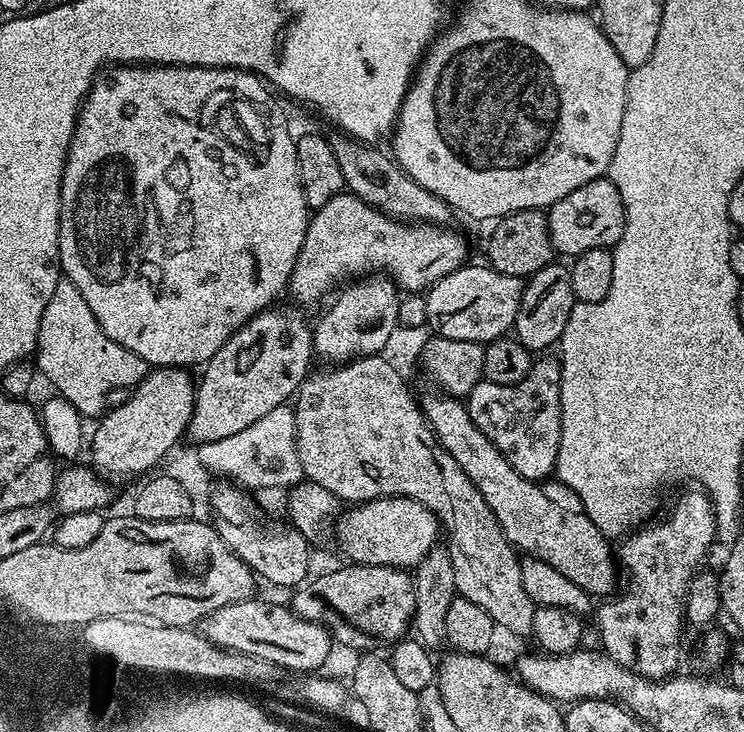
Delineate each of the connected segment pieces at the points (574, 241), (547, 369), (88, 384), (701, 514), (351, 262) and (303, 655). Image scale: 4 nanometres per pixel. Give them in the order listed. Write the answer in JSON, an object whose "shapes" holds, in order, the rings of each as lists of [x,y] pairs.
{"shapes":[[[[607,178],[591,180],[578,190],[570,190],[566,198],[558,198],[552,207],[547,209],[548,233],[553,249],[567,258],[581,256],[586,250],[595,248],[611,249],[622,240],[624,229],[624,203],[622,194]]],[[[537,359],[517,384],[492,384],[482,379],[467,394],[466,407],[474,426],[522,474],[522,478],[549,479],[555,473],[560,441],[560,362]]],[[[66,278],[54,286],[46,310],[42,310],[42,322],[38,326],[38,338],[34,353],[34,364],[39,375],[45,376],[58,393],[58,396],[70,402],[84,418],[99,417],[108,404],[108,395],[116,387],[133,389],[150,371],[150,366],[138,354],[118,346],[98,326],[86,298],[78,291],[78,286]]],[[[695,490],[696,492],[684,492],[676,501],[672,504],[672,509],[668,512],[668,517],[665,520],[653,519],[651,522],[645,523],[643,526],[637,527],[635,530],[627,533],[619,541],[618,544],[618,564],[622,569],[622,576],[628,579],[628,585],[617,591],[615,594],[607,597],[603,601],[604,604],[596,612],[596,628],[600,631],[600,644],[599,647],[602,649],[603,655],[609,656],[614,662],[618,662],[618,666],[624,666],[626,670],[630,670],[634,674],[639,676],[645,676],[647,680],[666,680],[669,676],[673,675],[677,671],[676,668],[680,664],[680,627],[685,627],[686,621],[684,618],[684,599],[688,593],[688,583],[694,578],[694,574],[701,571],[702,565],[700,564],[704,560],[704,555],[708,552],[708,547],[712,544],[712,539],[718,536],[718,517],[714,511],[713,501],[710,499],[707,491]]],[[[345,190],[334,198],[330,198],[326,206],[315,209],[311,213],[306,238],[302,242],[302,250],[296,259],[292,276],[288,280],[287,291],[292,292],[293,298],[297,300],[293,301],[297,305],[305,306],[304,304],[318,303],[328,291],[331,293],[349,278],[363,278],[369,274],[386,273],[397,289],[408,294],[420,294],[431,288],[446,274],[464,267],[469,259],[467,256],[468,244],[452,229],[452,226],[394,220],[385,212],[371,208],[366,202],[362,202],[351,192]]],[[[249,598],[237,604],[222,606],[214,614],[205,616],[202,621],[202,635],[214,646],[231,652],[241,652],[262,658],[276,665],[277,669],[289,668],[299,674],[312,674],[328,660],[334,649],[334,641],[323,624],[304,620],[296,615],[291,607],[280,604],[267,604],[264,600]]]]}

